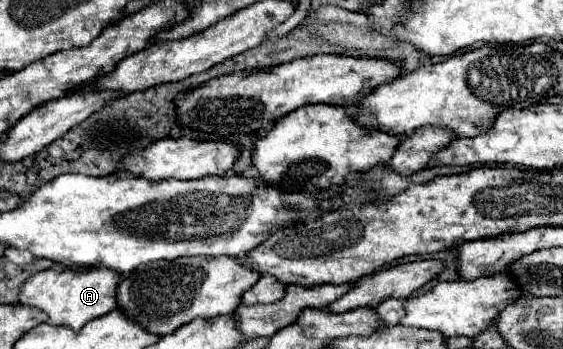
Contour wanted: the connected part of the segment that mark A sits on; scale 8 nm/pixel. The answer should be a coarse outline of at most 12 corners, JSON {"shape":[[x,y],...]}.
{"shape":[[101,267],[31,275],[19,303],[81,329],[117,307]]}

